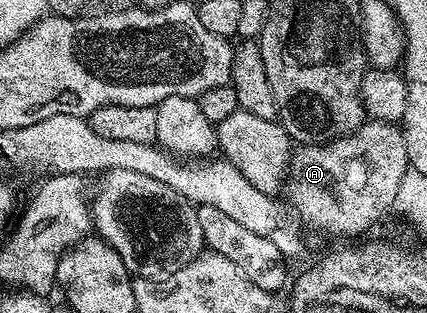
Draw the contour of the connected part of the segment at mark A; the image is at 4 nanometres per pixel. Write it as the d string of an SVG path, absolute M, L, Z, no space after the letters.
M369 120L346 137L322 145L300 145L288 158L286 201L300 212L299 220L304 220L314 232L356 237L379 217L390 213L398 195L398 183L402 183L402 175L409 168L401 126Z

